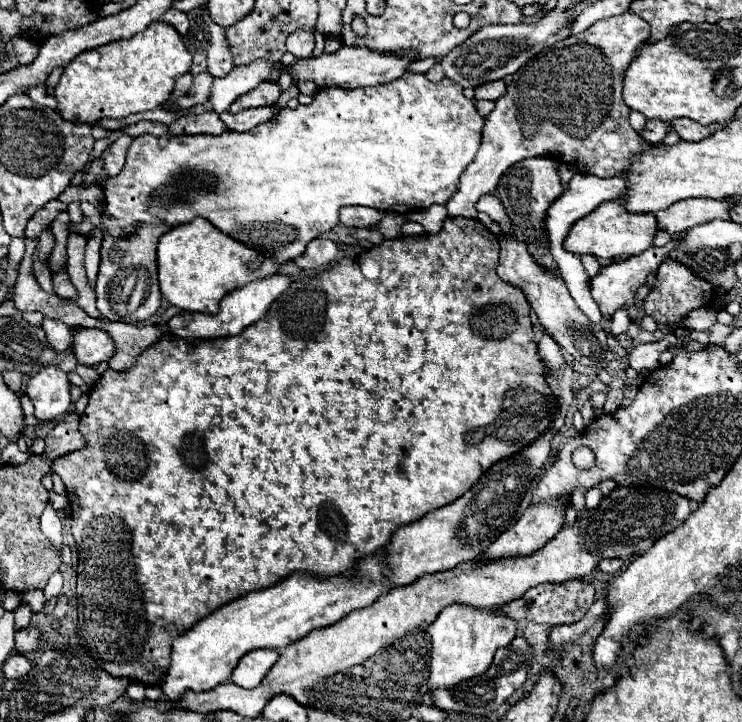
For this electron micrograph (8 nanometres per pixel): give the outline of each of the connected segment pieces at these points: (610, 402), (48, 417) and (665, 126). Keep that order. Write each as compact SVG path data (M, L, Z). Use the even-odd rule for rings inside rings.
M612 390L612 392L608 394L606 404L604 404L604 412L614 412L614 410L622 404L622 396L624 396L622 390Z
M44 366L38 374L28 380L26 388L36 412L36 420L42 424L56 422L72 406L70 402L70 382L66 372L58 366Z
M648 120L646 122L646 128L644 128L644 132L640 134L646 142L650 142L650 144L660 144L662 140L664 140L664 136L666 136L666 132L670 130L670 124L668 122L660 122L660 120Z

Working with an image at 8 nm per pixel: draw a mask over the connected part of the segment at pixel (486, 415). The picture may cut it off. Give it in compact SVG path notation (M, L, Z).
M446 218L442 230L436 234L400 236L394 240L384 240L380 246L372 247L356 258L342 258L340 262L332 264L330 268L326 268L314 276L296 280L270 306L264 320L244 328L238 336L190 342L190 340L178 338L172 332L164 332L156 344L152 344L148 350L144 350L136 358L136 364L132 368L122 370L122 372L108 368L100 376L100 380L94 384L94 388L90 392L88 406L80 418L80 432L86 436L88 446L78 452L56 458L50 468L62 478L62 482L66 486L68 504L72 510L72 536L74 536L76 548L78 548L78 592L76 592L78 594L78 630L76 630L76 634L78 634L80 646L94 658L94 662L100 668L104 668L104 672L108 672L110 676L116 676L116 678L128 678L132 682L140 682L144 686L160 686L164 682L164 676L170 666L172 640L176 636L184 634L186 630L190 630L202 618L210 616L216 608L220 608L220 606L228 604L230 600L234 600L242 594L248 594L252 590L262 590L262 588L274 586L276 582L280 582L282 578L292 574L294 570L304 570L304 572L312 572L318 576L336 576L336 574L346 572L348 568L354 566L356 560L360 560L364 556L372 556L380 548L384 548L398 526L412 524L420 516L428 514L430 510L436 510L436 508L460 498L468 488L472 488L476 484L480 474L486 472L494 462L516 454L518 450L522 450L526 444L530 444L536 436L540 436L550 426L550 422L552 422L550 420L552 404L550 404L550 396L548 396L550 390L544 382L544 366L536 352L536 342L534 342L534 332L532 332L532 322L530 322L530 304L528 304L526 296L522 294L522 290L518 290L512 284L506 284L504 280L498 278L498 274L496 274L498 254L500 254L498 238L484 224L470 220L470 218Z

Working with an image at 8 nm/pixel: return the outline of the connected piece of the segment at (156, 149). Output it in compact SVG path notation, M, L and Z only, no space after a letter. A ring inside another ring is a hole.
M404 74L388 84L376 84L366 88L354 88L354 90L342 90L342 88L320 88L320 92L314 96L314 102L310 106L298 106L298 108L282 108L274 122L260 124L248 132L224 132L220 136L208 136L208 134L196 134L196 136L152 136L142 134L138 136L126 154L126 166L118 176L112 176L104 184L104 214L102 214L102 230L110 232L112 236L128 236L132 234L134 222L166 222L170 226L188 224L194 218L206 218L210 224L214 224L220 232L232 236L234 240L256 248L266 258L274 258L278 264L286 264L290 260L296 260L306 244L320 234L332 230L338 224L338 212L342 206L368 206L382 212L408 212L408 210L422 210L432 204L446 204L446 200L456 192L458 178L466 170L466 166L474 160L480 144L482 144L482 126L484 116L476 110L474 100L468 100L462 94L460 84L442 78L440 82L426 80L424 74Z

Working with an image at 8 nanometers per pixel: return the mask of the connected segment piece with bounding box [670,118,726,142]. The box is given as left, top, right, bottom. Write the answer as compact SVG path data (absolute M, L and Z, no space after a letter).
M676 118L670 122L672 128L678 132L678 136L682 140L688 140L688 142L698 142L698 140L704 140L708 136L712 136L716 130L720 128L726 128L726 124L710 124L710 126L700 126L688 118Z

